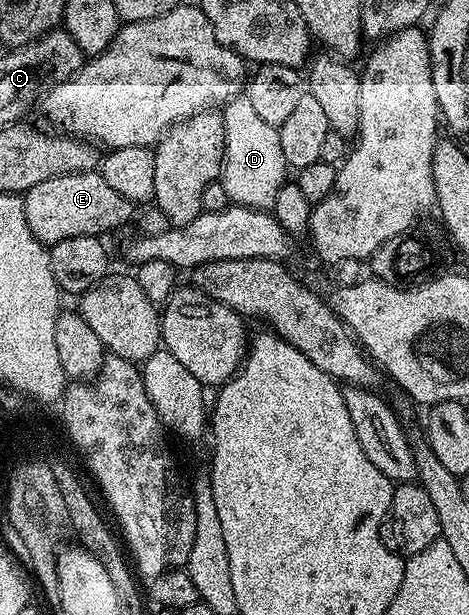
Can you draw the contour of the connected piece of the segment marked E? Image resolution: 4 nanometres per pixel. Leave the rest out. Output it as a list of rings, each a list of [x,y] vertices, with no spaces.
[[[99,171],[45,179],[45,183],[37,183],[37,187],[23,197],[23,206],[29,231],[33,231],[35,238],[48,247],[61,243],[61,239],[73,239],[77,235],[102,238],[103,233],[111,233],[130,221],[132,224],[137,213],[133,202],[117,195]]]

